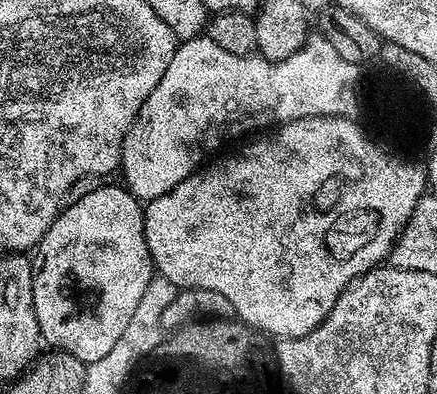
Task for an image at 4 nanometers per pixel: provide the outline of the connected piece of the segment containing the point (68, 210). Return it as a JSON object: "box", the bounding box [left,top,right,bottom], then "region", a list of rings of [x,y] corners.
{"box":[31,184,155,364],"region":[[[121,184],[97,186],[71,202],[58,214],[51,228],[47,228],[31,258],[35,316],[39,316],[41,337],[53,345],[50,347],[90,364],[108,354],[118,343],[139,300],[143,300],[143,292],[147,292],[147,284],[155,276],[155,267],[147,248],[145,211],[128,188]]]}

